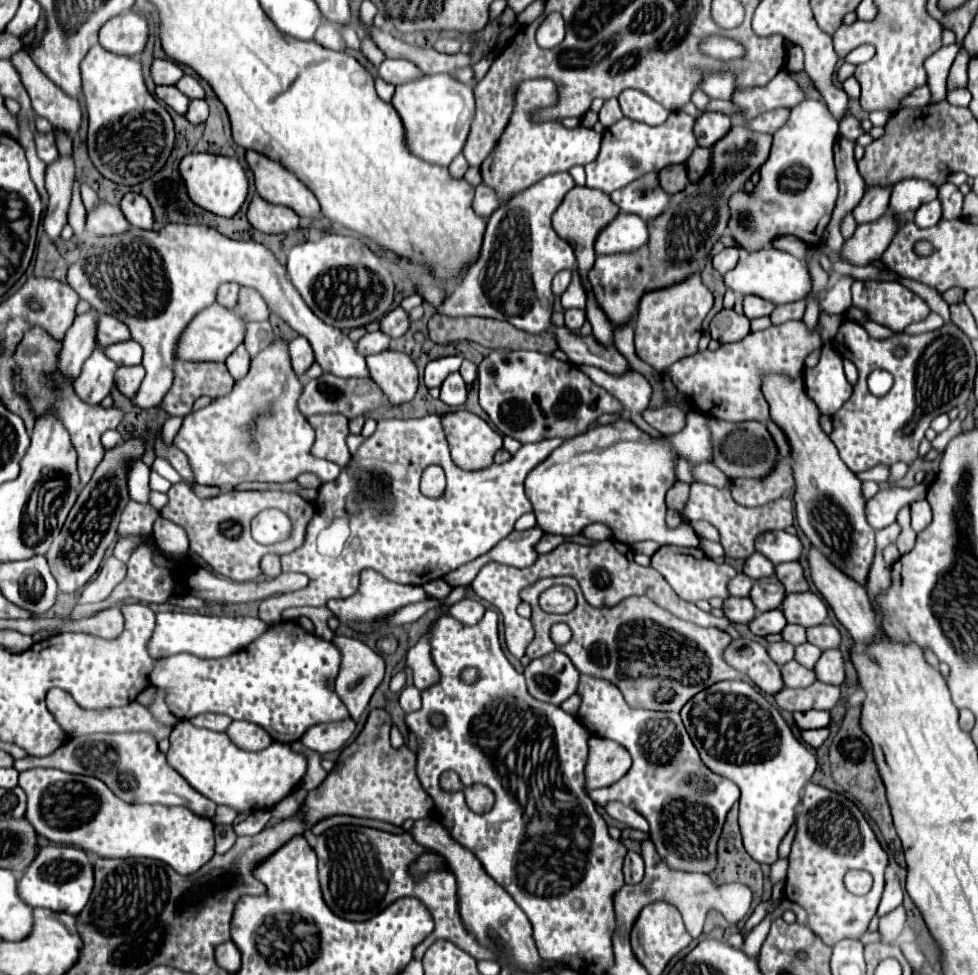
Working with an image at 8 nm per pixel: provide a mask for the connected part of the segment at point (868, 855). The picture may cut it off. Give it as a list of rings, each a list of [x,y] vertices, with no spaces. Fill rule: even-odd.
[[[807,783],[801,807],[803,809],[799,809],[795,821],[797,831],[789,853],[789,871],[783,895],[807,911],[811,931],[821,937],[825,945],[833,947],[841,939],[859,939],[881,901],[887,853],[879,845],[863,813],[847,797]],[[849,869],[871,873],[873,889],[867,895],[853,895],[847,891],[843,877]]]

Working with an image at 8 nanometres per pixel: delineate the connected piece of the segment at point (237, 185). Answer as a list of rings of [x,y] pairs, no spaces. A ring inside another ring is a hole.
[[[189,153],[181,159],[179,163],[179,175],[187,187],[187,195],[189,199],[199,205],[205,211],[211,211],[215,215],[221,217],[233,217],[245,197],[247,197],[247,175],[243,165],[233,159],[233,157],[223,157],[223,155],[209,155],[209,153]]]

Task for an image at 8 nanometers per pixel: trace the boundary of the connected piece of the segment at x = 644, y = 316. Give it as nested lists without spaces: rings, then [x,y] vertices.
[[[699,273],[689,277],[687,283],[645,293],[639,303],[639,313],[635,319],[637,357],[649,363],[653,369],[663,371],[675,361],[697,353],[697,343],[701,339],[701,323],[711,307],[713,295],[701,283]]]

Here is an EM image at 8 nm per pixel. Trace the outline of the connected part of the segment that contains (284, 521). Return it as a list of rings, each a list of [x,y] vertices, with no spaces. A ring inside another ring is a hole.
[[[275,509],[261,511],[251,523],[253,537],[263,545],[269,545],[269,543],[289,537],[289,531],[291,531],[291,523],[289,523],[287,515],[275,511]],[[265,523],[267,523],[267,527],[265,527]]]

